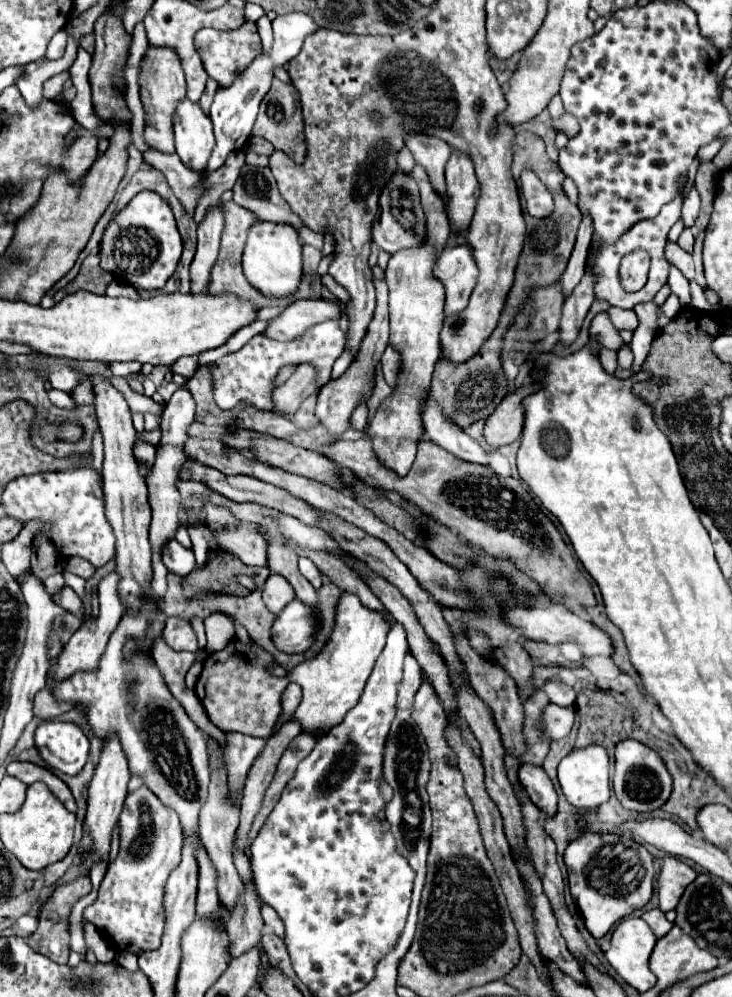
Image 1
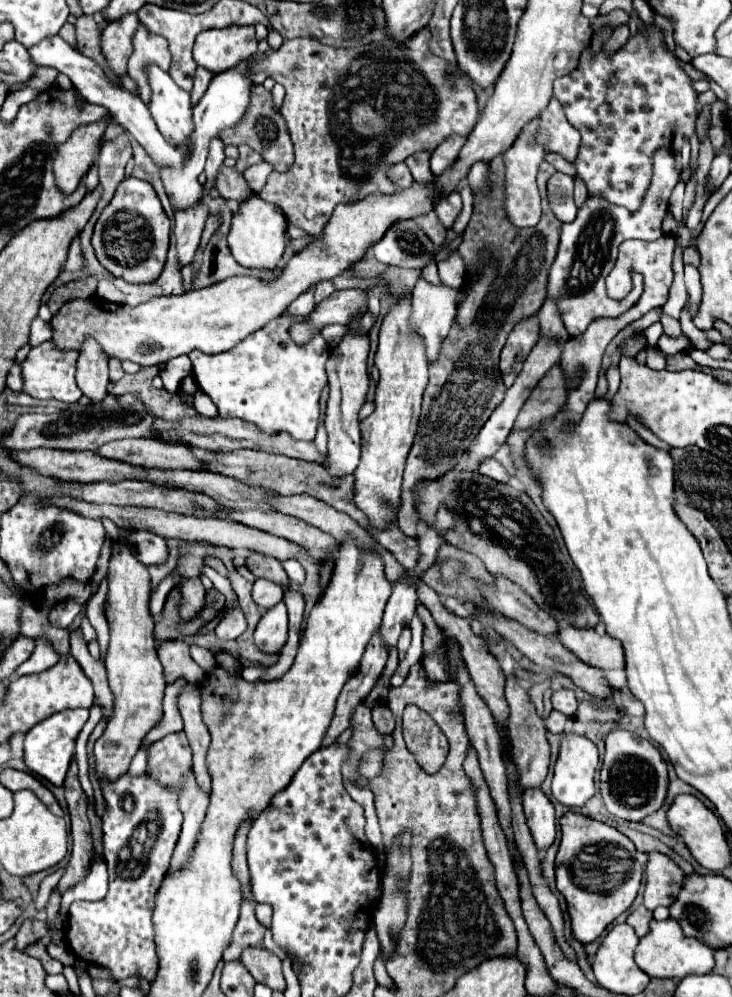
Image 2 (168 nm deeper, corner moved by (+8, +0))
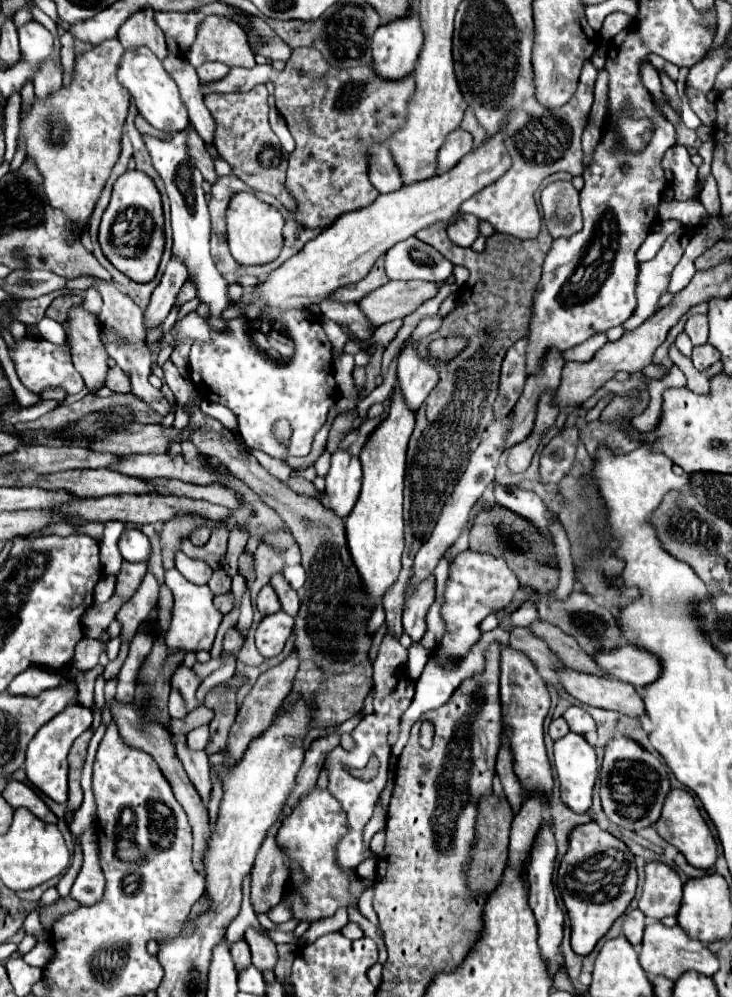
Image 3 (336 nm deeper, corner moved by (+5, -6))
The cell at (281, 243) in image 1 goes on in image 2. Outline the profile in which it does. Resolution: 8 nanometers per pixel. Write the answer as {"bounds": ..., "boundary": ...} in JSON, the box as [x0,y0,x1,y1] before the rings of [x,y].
{"bounds":[229,195,287,271],"boundary":[[[255,195],[255,199],[247,199],[247,203],[243,203],[243,207],[235,211],[229,231],[229,249],[239,265],[265,269],[265,271],[277,269],[277,265],[283,259],[285,241],[287,241],[285,215],[275,205],[263,201],[259,195]]]}

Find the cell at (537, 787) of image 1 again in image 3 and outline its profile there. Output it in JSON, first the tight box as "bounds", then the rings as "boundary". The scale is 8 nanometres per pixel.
{"bounds":[528,823,564,977],"boundary":[[[542,823],[540,833],[536,835],[536,845],[532,849],[530,857],[530,867],[528,867],[528,887],[530,887],[530,907],[536,915],[538,921],[538,947],[542,953],[542,959],[548,965],[550,975],[554,977],[562,967],[564,967],[564,957],[560,953],[560,943],[564,935],[564,913],[556,903],[554,887],[552,887],[552,869],[554,869],[554,857],[556,857],[556,841],[550,825]]]}

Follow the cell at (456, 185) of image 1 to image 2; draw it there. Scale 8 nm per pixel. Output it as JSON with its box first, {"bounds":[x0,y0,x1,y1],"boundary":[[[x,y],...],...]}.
{"bounds":[431,135,465,175],"boundary":[[[451,135],[451,139],[445,139],[445,143],[441,143],[431,153],[431,171],[433,171],[433,175],[441,175],[451,165],[455,165],[463,145],[465,145],[465,139],[459,139],[459,135]]]}

